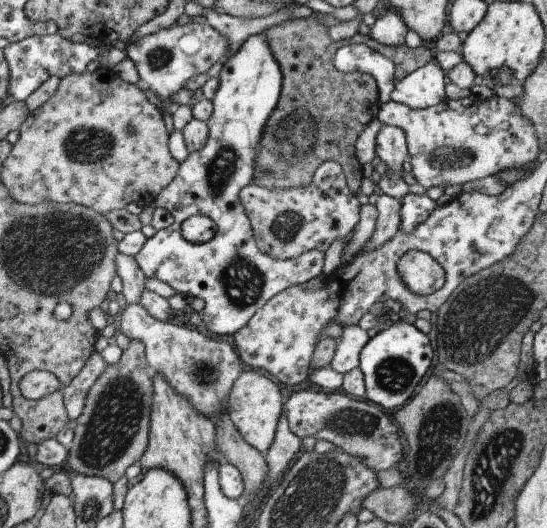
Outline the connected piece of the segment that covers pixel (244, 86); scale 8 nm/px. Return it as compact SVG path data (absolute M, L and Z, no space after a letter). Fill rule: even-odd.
M251 34L236 50L236 52L222 65L219 72L217 90L211 98L212 111L207 120L207 140L205 146L197 152L191 152L183 162L179 162L177 174L169 184L165 185L155 196L155 206L164 208L171 214L172 223L167 229L157 231L143 242L143 246L133 256L135 264L144 274L145 279L157 279L169 285L176 293L183 294L187 299L201 298L205 306L199 312L201 326L217 336L231 336L239 328L247 324L247 320L278 292L301 285L321 274L323 266L323 252L309 250L295 258L273 260L261 254L253 242L248 216L239 202L240 190L249 184L255 172L257 150L261 132L269 114L273 112L280 96L281 72L279 64L275 62L267 40L263 34ZM189 216L207 216L215 224L215 234L209 242L191 244L183 240L179 226Z

